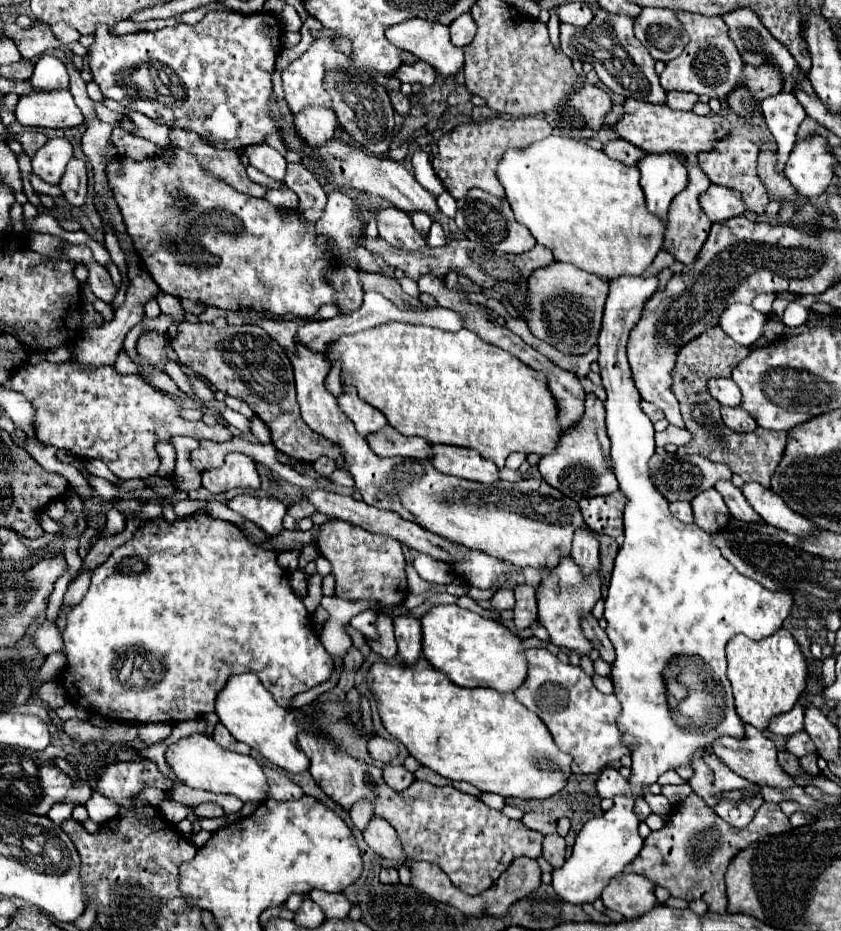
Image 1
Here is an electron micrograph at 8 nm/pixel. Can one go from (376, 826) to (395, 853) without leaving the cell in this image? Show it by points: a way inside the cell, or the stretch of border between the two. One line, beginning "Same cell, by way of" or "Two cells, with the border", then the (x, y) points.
Same cell, by way of (384, 839)

